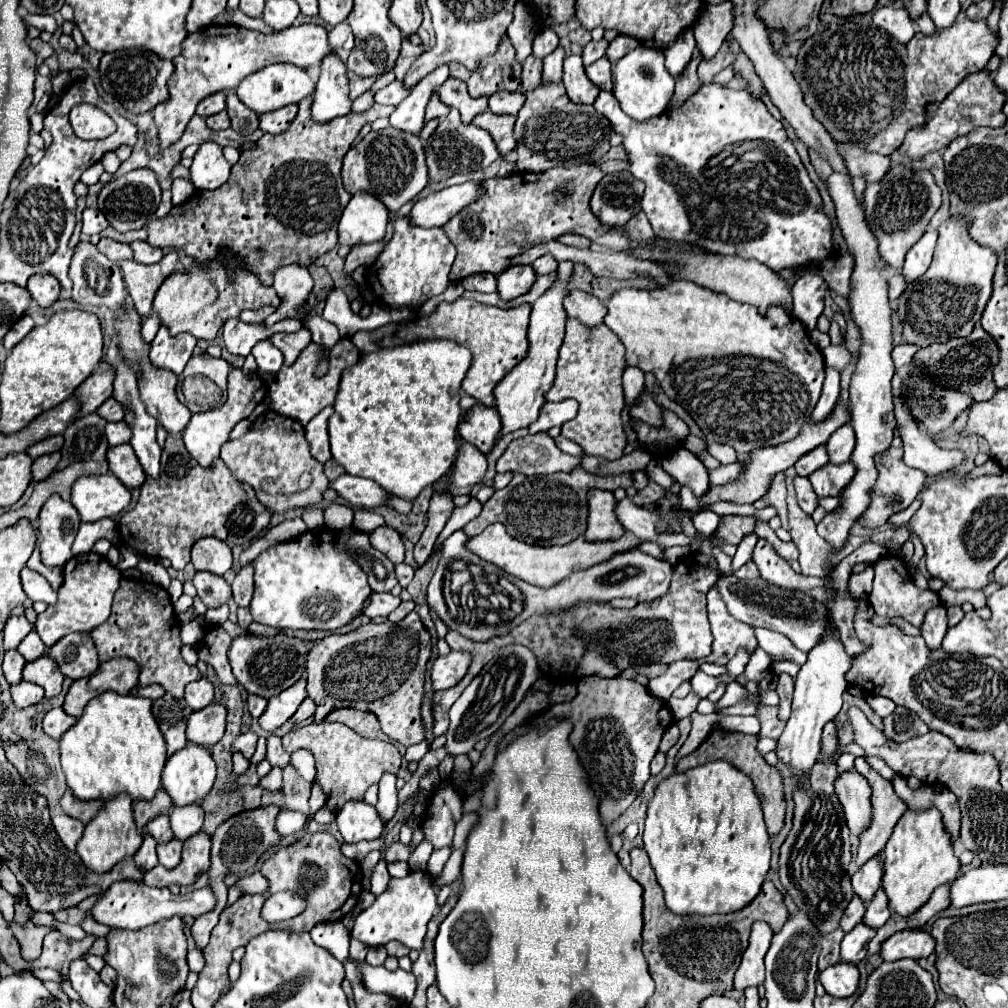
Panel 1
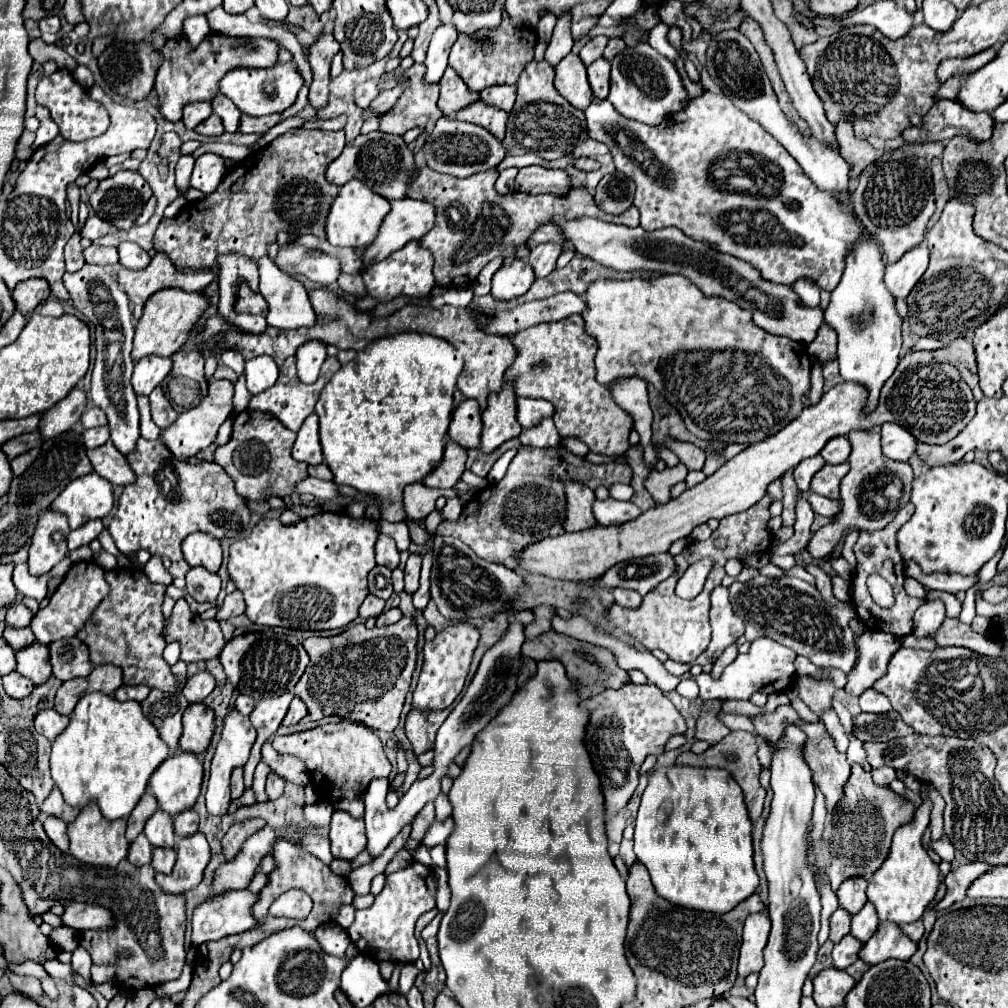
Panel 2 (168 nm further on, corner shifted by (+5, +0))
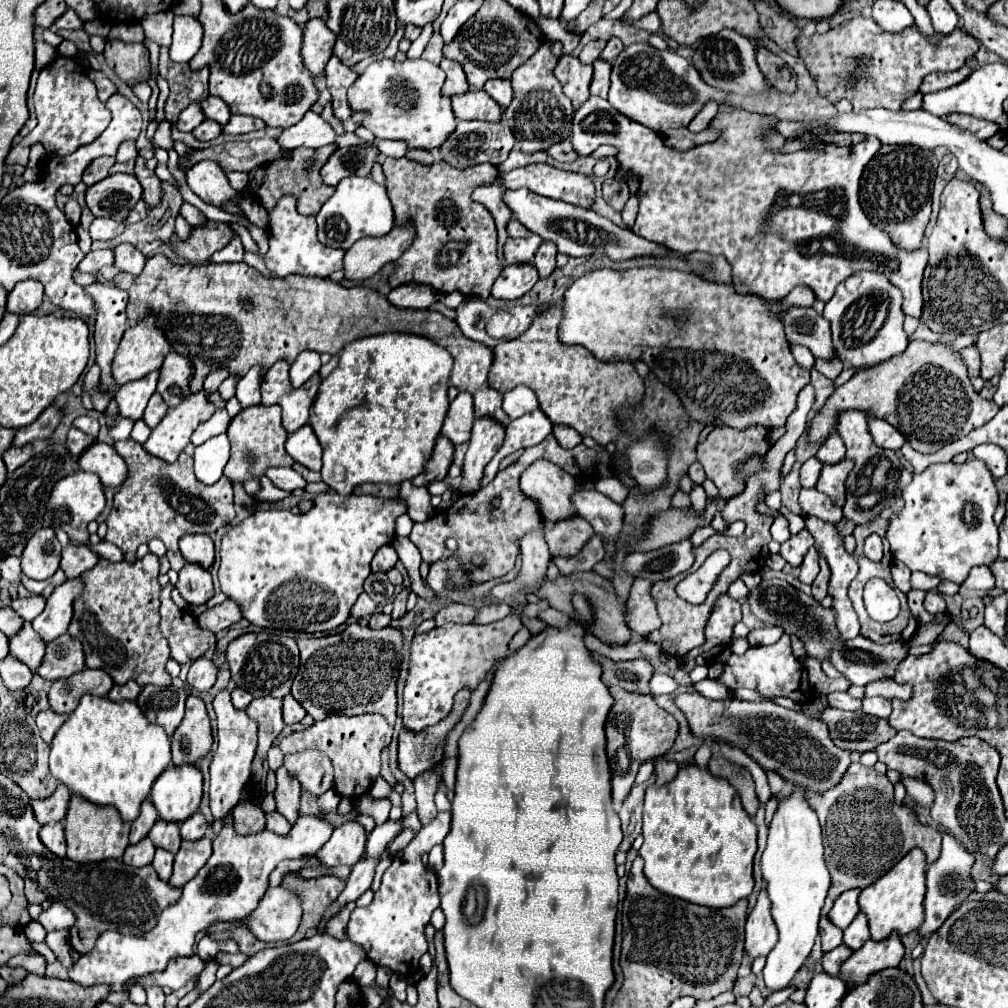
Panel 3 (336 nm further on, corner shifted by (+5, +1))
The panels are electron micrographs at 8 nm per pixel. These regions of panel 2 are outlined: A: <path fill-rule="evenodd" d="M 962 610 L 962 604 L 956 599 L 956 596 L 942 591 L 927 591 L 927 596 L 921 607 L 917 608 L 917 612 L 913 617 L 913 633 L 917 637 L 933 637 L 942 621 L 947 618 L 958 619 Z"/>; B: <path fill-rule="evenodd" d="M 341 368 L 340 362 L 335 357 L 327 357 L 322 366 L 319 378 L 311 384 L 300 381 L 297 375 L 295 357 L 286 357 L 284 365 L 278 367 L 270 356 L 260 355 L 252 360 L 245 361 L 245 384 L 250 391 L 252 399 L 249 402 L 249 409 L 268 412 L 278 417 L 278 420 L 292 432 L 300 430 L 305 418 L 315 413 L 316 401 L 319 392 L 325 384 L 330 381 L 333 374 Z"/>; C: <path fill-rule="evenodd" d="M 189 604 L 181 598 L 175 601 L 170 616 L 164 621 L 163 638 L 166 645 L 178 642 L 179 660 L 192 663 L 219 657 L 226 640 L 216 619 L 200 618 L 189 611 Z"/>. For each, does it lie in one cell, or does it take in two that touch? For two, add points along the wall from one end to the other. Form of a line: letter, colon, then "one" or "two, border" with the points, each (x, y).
A: two, border (926, 599), (939, 598), (944, 605), (947, 616)
B: two, border (279, 367), (273, 384), (252, 395)
C: one

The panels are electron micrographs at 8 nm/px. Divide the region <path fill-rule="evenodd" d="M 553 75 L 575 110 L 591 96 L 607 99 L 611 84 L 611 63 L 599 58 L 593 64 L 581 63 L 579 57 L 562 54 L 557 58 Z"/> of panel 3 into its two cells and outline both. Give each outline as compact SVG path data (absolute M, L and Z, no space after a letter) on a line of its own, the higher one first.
M562 54L562 57L557 58L553 75L561 83L563 93L570 98L575 110L591 97L589 85L593 76L593 64L584 64L579 57Z
M599 58L593 63L593 76L589 85L591 96L607 99L611 84L611 63Z

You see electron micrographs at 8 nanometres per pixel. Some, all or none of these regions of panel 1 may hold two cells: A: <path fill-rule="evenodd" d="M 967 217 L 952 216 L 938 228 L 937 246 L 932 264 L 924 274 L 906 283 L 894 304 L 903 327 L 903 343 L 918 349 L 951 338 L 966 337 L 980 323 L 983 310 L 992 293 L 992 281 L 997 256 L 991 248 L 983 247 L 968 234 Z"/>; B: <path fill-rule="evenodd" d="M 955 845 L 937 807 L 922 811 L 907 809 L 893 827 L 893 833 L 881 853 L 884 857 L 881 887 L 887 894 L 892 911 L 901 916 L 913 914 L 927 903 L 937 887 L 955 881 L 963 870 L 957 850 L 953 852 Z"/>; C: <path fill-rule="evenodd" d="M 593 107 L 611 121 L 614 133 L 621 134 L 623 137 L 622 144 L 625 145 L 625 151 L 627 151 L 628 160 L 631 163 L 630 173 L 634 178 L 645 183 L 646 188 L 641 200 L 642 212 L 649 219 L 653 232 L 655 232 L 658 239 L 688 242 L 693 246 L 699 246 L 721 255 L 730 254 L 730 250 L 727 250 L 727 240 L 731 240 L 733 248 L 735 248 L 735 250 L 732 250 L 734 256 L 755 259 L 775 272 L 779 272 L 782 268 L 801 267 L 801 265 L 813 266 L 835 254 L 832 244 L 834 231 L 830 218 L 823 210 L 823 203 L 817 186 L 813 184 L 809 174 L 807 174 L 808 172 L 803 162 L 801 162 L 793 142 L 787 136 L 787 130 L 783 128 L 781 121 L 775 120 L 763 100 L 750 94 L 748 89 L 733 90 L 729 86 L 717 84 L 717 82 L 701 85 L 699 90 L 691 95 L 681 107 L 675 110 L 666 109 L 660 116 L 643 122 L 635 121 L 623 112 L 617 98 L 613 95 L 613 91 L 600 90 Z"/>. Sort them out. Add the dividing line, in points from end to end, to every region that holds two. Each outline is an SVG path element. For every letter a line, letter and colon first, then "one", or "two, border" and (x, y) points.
A: one
B: one
C: one

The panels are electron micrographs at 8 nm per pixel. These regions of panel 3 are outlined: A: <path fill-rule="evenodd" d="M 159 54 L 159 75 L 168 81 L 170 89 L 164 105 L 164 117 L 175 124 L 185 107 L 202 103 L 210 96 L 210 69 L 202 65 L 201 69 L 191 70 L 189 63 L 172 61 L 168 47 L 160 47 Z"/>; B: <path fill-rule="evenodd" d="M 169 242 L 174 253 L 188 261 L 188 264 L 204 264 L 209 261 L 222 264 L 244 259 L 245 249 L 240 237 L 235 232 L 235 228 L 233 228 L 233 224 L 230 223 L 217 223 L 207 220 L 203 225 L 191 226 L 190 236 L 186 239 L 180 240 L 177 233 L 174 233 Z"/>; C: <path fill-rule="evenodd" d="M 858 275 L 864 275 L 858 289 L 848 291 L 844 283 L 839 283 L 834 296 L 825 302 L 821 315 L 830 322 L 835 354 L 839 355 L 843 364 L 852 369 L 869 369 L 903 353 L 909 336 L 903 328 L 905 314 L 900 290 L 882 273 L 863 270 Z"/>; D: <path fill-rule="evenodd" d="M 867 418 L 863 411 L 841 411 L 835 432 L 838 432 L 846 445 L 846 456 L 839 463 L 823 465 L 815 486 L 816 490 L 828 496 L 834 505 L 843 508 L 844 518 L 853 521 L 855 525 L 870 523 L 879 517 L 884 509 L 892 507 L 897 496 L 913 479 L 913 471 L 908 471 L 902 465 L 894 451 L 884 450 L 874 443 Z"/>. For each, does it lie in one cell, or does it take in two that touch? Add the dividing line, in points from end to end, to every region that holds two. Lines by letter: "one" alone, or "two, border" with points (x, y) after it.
A: one
B: two, border (236, 235), (228, 244), (216, 250), (210, 256), (210, 260)
C: one
D: two, border (844, 458), (849, 459), (853, 466), (844, 481), (845, 498), (843, 507)

